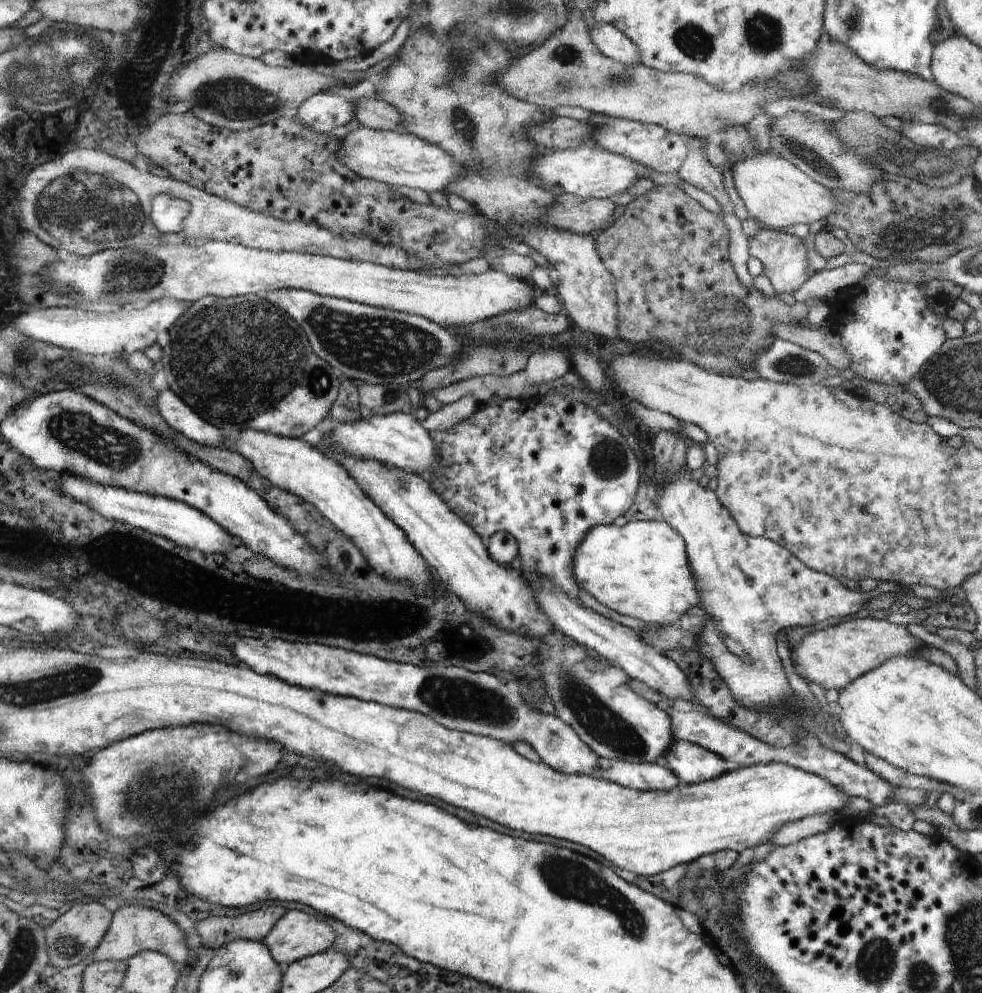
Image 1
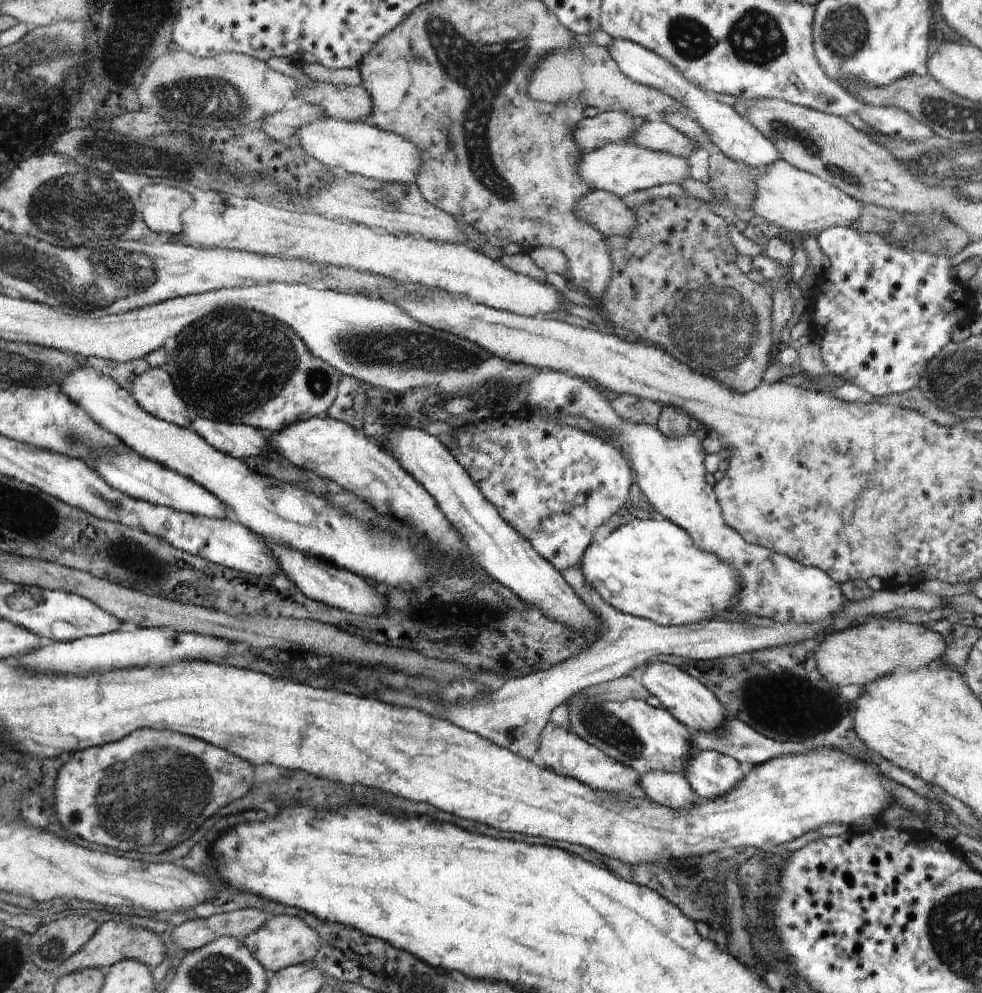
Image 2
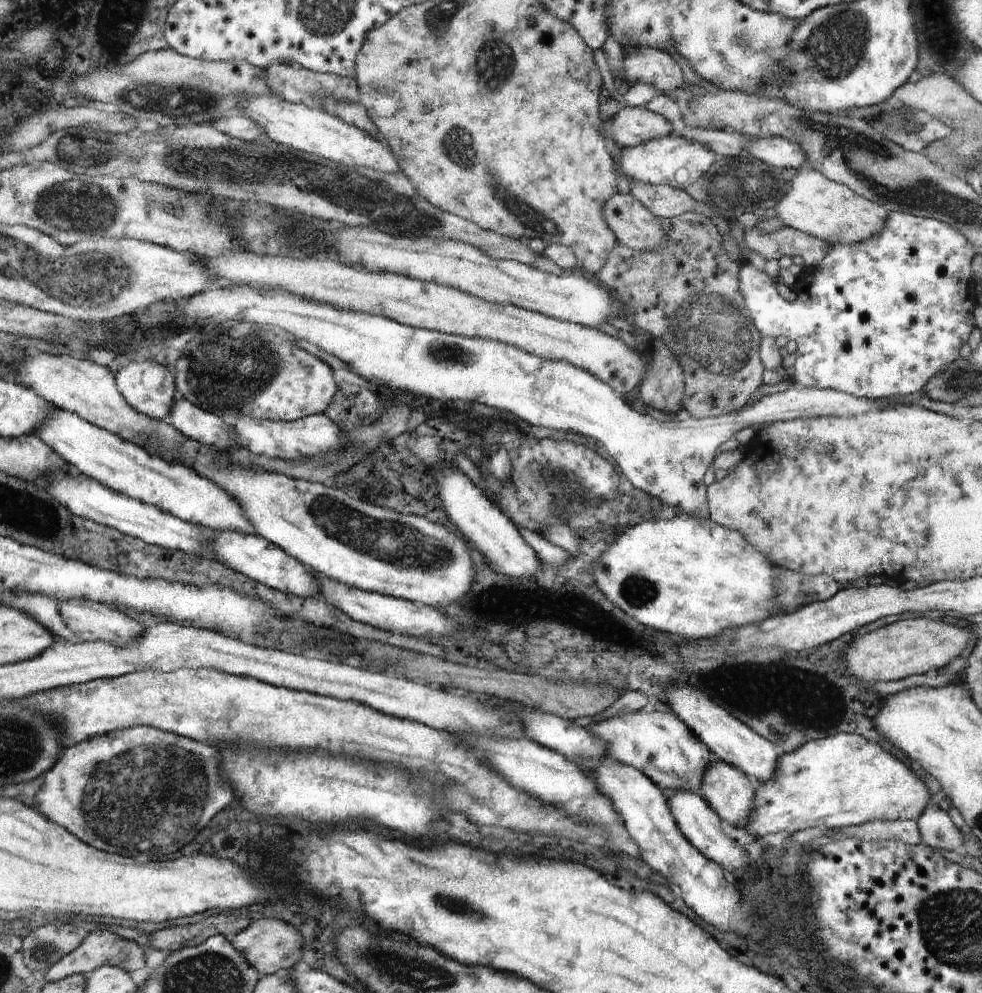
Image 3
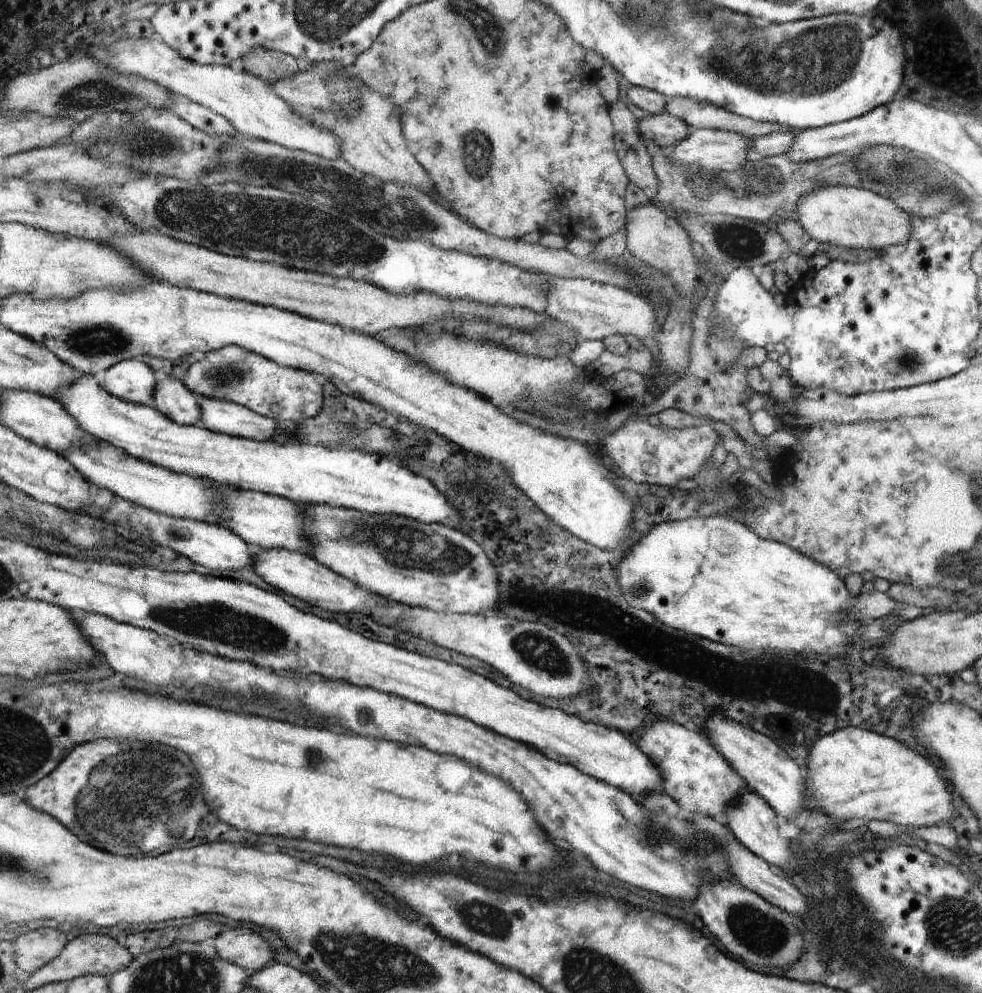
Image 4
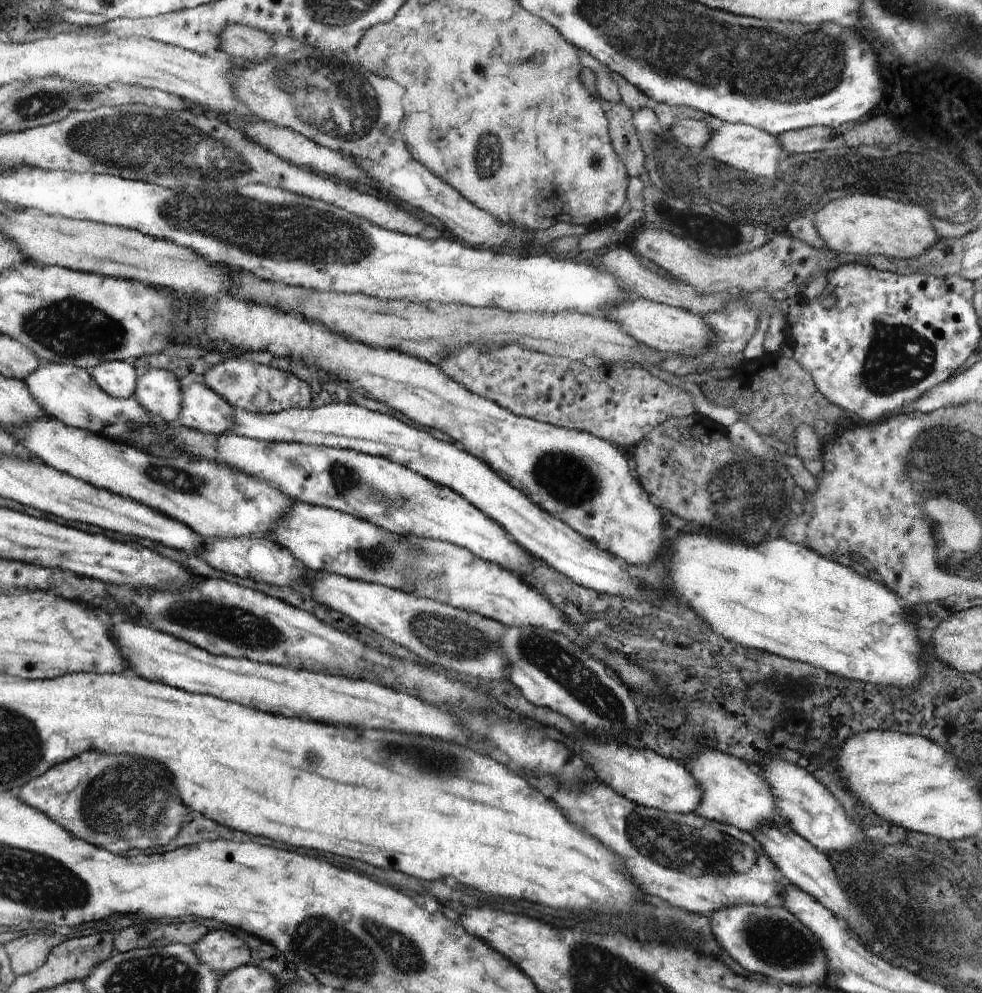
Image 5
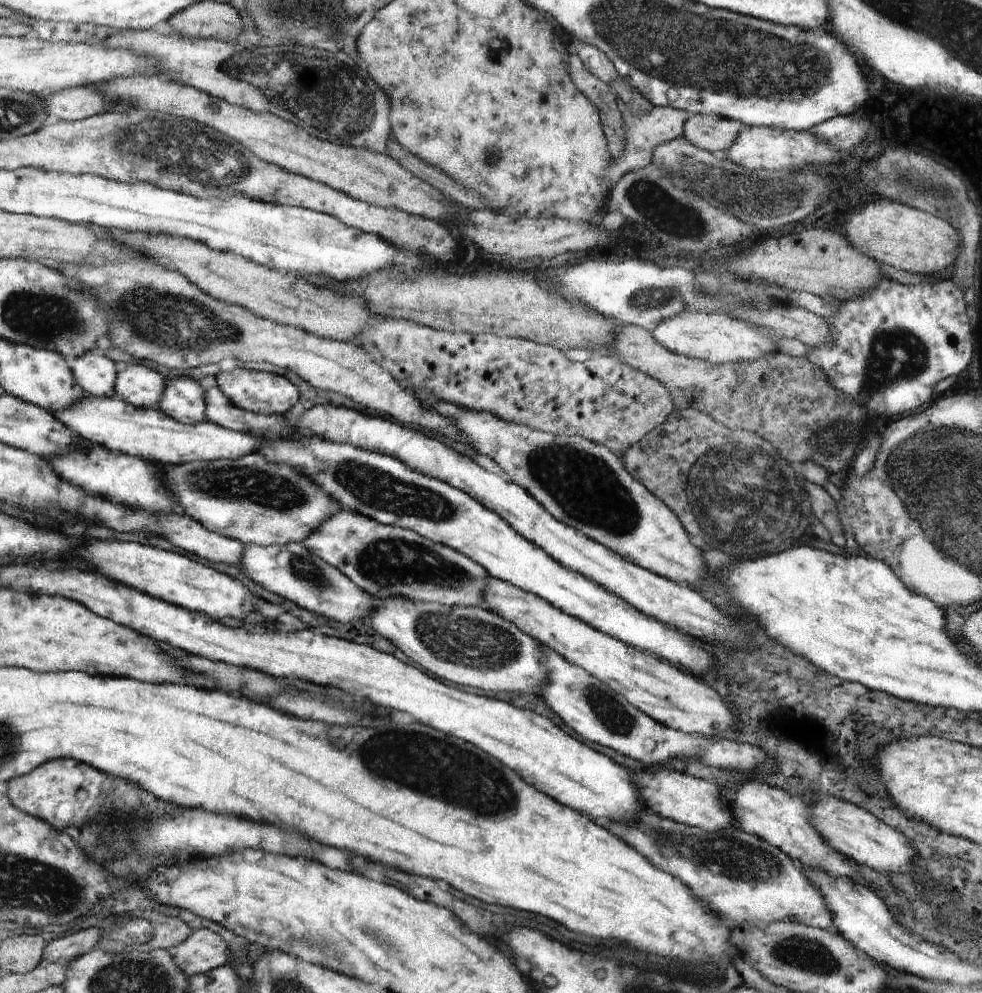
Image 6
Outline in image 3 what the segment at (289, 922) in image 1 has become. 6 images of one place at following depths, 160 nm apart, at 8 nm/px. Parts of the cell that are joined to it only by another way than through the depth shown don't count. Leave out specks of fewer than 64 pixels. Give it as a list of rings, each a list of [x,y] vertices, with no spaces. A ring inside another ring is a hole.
[[[258,918],[251,920],[250,924],[232,936],[229,940],[245,959],[250,967],[256,968],[261,976],[274,975],[278,970],[290,971],[294,964],[302,958],[302,936],[294,926],[280,922],[280,920],[270,920],[270,918]]]

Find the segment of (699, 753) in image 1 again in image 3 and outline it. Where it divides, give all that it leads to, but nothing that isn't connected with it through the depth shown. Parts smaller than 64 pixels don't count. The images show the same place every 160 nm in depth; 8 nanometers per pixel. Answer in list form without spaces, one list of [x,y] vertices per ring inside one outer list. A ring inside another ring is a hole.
[[[713,758],[713,764],[706,773],[705,784],[699,789],[699,794],[703,800],[710,806],[711,810],[716,812],[720,820],[728,822],[734,828],[746,830],[746,824],[754,812],[754,798],[756,798],[756,790],[760,786],[759,782],[750,782],[750,778],[738,770],[732,764],[726,764],[716,758]]]

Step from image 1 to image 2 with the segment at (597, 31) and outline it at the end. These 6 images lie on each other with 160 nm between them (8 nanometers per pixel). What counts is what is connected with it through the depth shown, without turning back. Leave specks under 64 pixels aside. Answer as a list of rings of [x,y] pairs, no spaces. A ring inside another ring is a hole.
[[[614,39],[608,50],[628,78],[644,86],[661,90],[684,106],[684,110],[693,116],[706,131],[713,148],[722,151],[729,159],[761,170],[780,159],[777,147],[745,117],[741,117],[734,107],[713,99],[706,91],[688,82],[683,74],[680,74],[669,61],[663,59],[658,53],[624,39]]]

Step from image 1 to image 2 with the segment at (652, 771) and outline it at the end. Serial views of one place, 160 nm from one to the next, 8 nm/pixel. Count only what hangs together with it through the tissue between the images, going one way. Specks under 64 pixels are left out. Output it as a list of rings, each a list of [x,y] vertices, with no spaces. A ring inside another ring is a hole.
[[[654,771],[640,776],[641,792],[644,792],[650,801],[667,806],[673,811],[688,810],[694,803],[703,800],[697,792],[694,792],[690,783],[681,774],[668,771]]]

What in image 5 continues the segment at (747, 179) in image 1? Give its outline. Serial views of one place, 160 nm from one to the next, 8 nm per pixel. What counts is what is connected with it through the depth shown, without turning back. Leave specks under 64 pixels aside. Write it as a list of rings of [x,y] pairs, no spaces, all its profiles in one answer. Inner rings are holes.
[[[850,194],[830,202],[812,220],[828,249],[836,253],[910,260],[922,256],[938,242],[931,218],[922,206],[897,202],[881,195]]]

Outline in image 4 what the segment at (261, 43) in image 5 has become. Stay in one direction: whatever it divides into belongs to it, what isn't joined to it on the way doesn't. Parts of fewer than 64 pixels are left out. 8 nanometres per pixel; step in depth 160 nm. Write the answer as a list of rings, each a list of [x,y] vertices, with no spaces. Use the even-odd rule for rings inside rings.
[[[266,48],[250,50],[241,60],[244,71],[265,80],[267,83],[276,82],[286,76],[292,76],[292,74],[298,74],[298,72],[312,68],[310,62],[304,58],[298,62],[294,56],[280,51],[266,50]]]

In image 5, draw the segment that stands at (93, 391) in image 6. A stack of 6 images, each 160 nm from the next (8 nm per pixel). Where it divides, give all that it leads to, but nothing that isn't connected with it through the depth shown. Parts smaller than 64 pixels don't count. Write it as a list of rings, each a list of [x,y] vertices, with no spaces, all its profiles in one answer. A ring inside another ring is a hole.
[[[126,361],[102,362],[89,373],[97,386],[114,398],[131,398],[136,393],[138,378],[134,366],[126,364]]]

